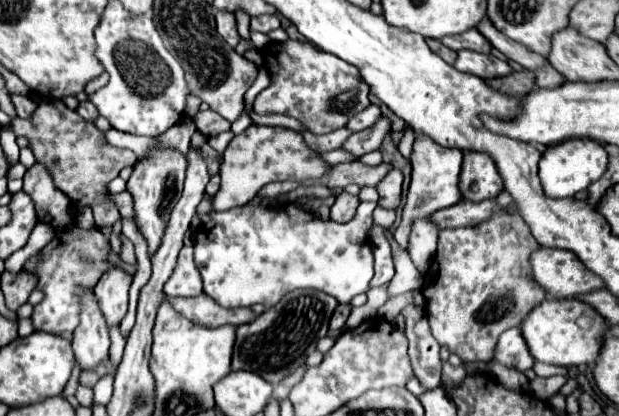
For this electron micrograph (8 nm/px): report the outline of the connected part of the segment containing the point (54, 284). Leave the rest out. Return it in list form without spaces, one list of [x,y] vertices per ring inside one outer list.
[[[33,164],[25,178],[23,178],[23,190],[33,198],[35,210],[37,210],[37,222],[43,222],[55,230],[55,236],[43,250],[33,254],[23,270],[31,272],[37,276],[37,290],[45,294],[45,298],[33,308],[33,326],[35,330],[43,330],[49,334],[63,334],[63,332],[73,332],[79,326],[79,314],[83,310],[81,296],[87,288],[93,288],[99,278],[115,266],[109,262],[109,240],[99,228],[83,230],[77,224],[75,214],[71,214],[71,198],[55,188],[53,176],[43,164]]]

